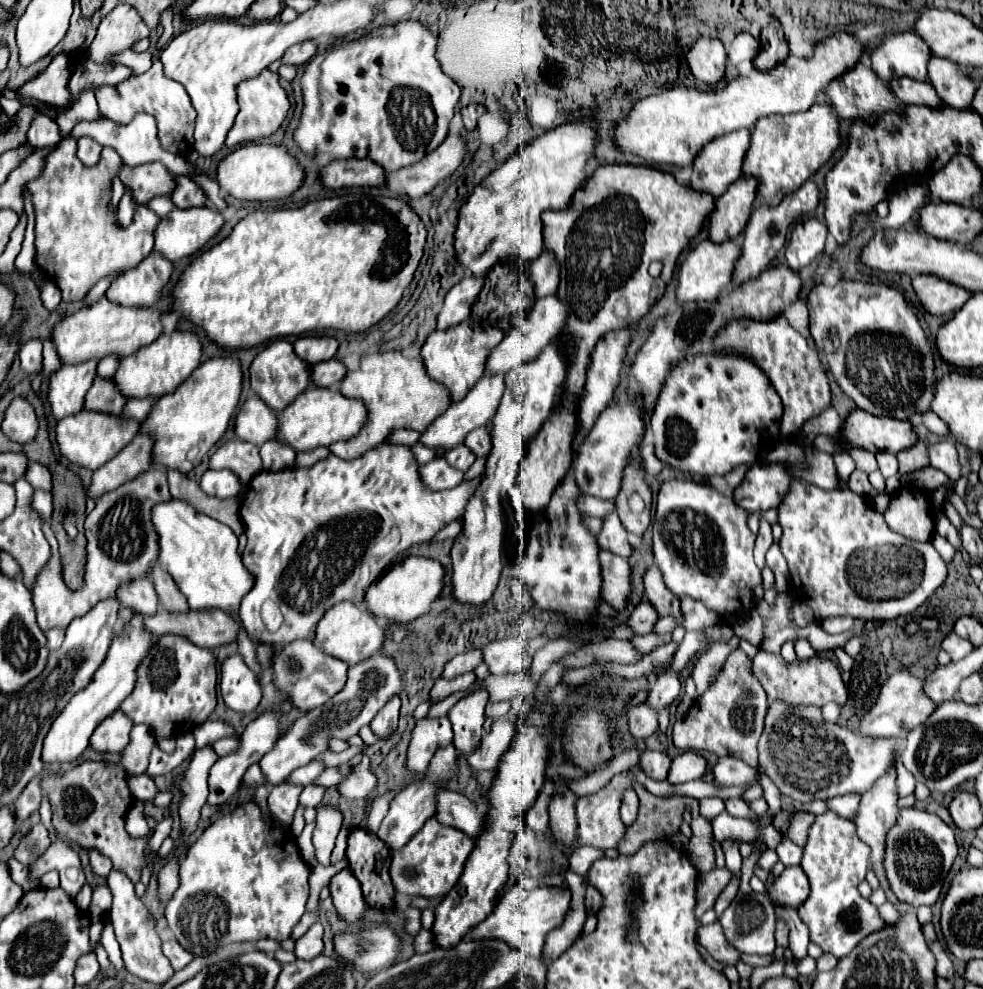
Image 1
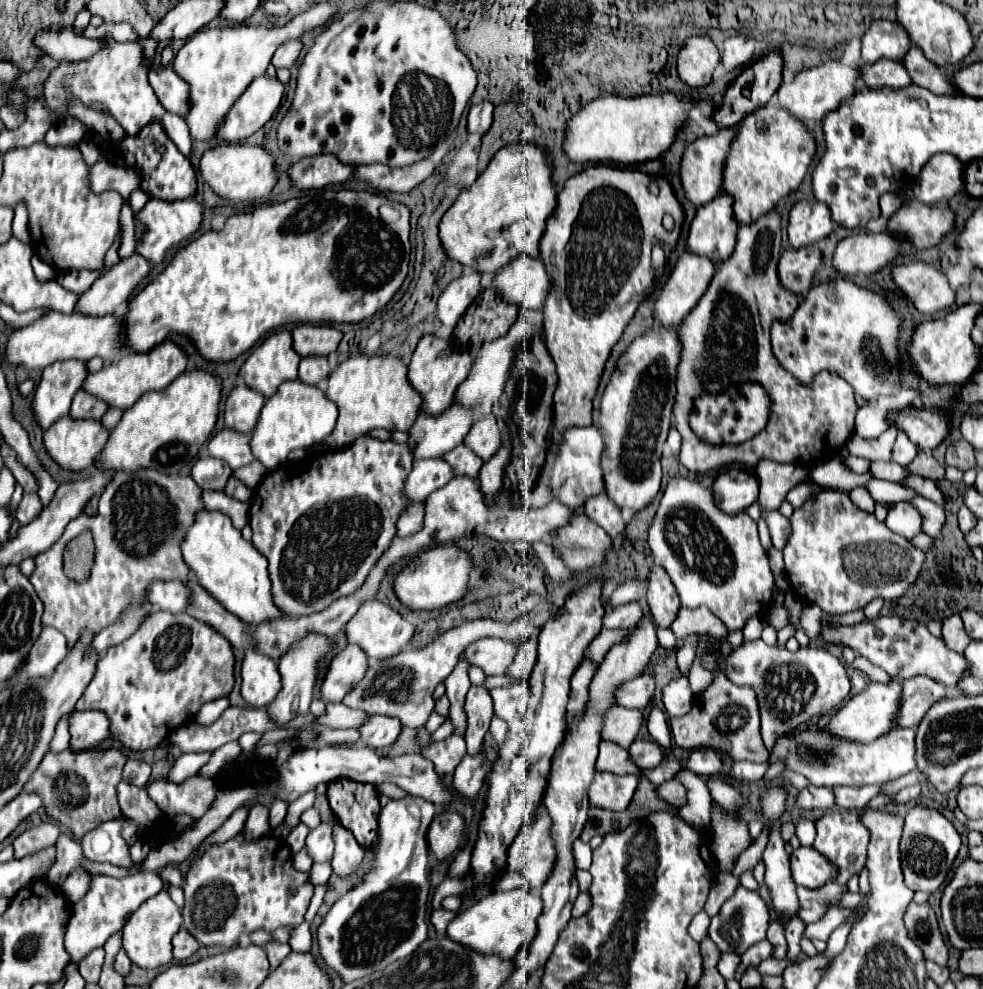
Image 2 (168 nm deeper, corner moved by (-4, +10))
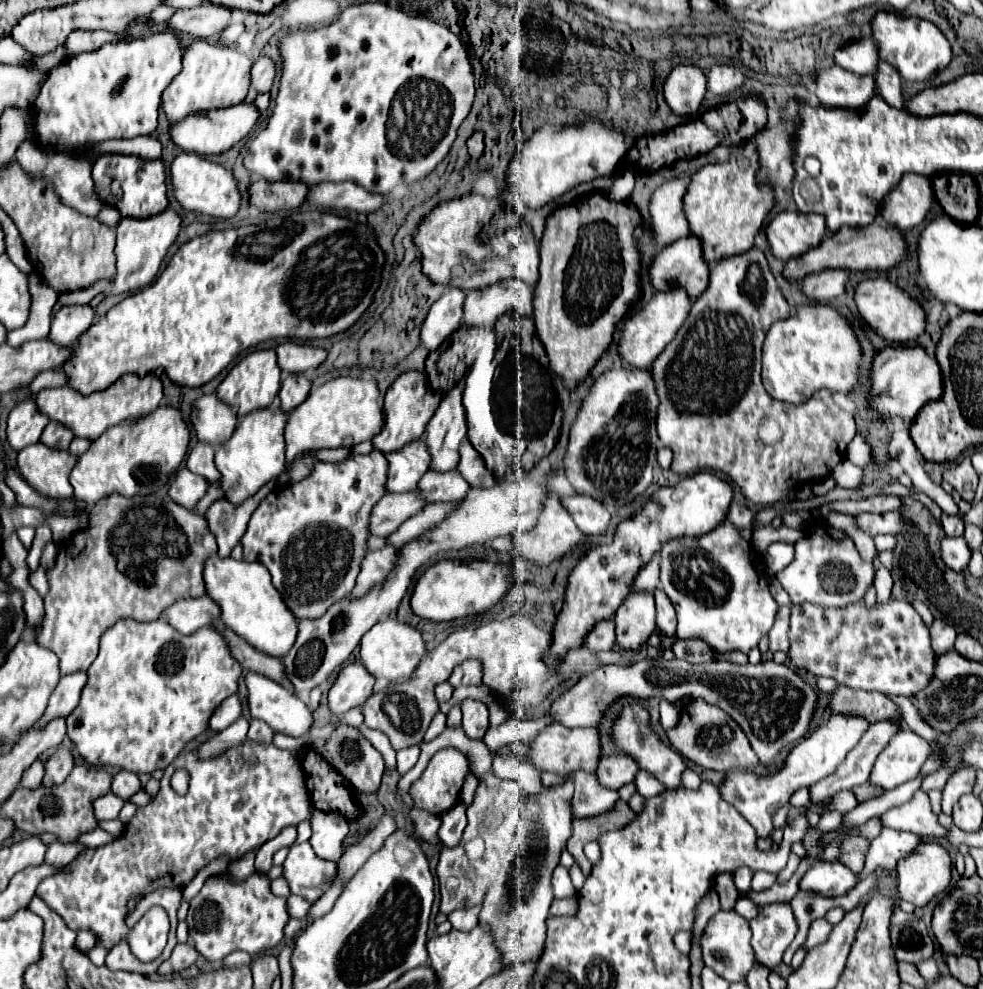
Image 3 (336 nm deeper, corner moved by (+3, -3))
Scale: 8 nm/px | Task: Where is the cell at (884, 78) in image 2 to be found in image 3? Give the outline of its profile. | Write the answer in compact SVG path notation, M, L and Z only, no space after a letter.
M833 66L829 70L821 70L817 76L817 98L829 106L853 108L855 104L869 102L875 96L875 78L873 76L857 76Z

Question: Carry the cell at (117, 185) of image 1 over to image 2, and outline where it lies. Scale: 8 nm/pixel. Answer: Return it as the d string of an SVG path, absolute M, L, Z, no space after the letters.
M124 200L120 212L120 226L122 229L122 238L118 254L120 259L124 259L130 257L134 253L136 246L133 211L126 200Z

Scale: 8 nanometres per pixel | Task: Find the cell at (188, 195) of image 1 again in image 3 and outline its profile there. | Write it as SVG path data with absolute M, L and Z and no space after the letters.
M103 154L93 164L93 182L95 182L95 190L101 196L101 200L109 206L119 208L121 216L149 218L169 206L163 158L149 160L143 156Z

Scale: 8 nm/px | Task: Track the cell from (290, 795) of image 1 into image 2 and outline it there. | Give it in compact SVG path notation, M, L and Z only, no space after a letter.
M276 801L276 805L270 807L270 815L268 815L268 823L272 829L276 829L284 817L286 817L286 811L288 811L288 805L284 805L284 801Z

